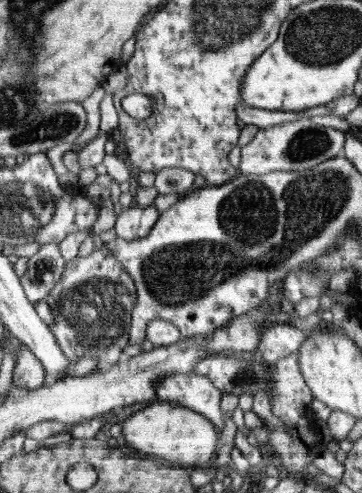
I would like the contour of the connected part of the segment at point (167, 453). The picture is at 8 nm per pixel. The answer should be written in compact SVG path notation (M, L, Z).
M157 402L146 405L141 410L123 421L122 437L128 445L144 455L151 455L164 464L186 467L187 469L202 468L206 461L214 455L218 445L218 429L210 419L188 407L170 402Z

